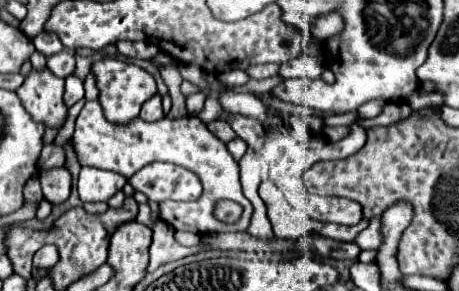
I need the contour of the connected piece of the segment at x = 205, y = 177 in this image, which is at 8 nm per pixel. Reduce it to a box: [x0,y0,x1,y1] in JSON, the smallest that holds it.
[74,100,252,234]

